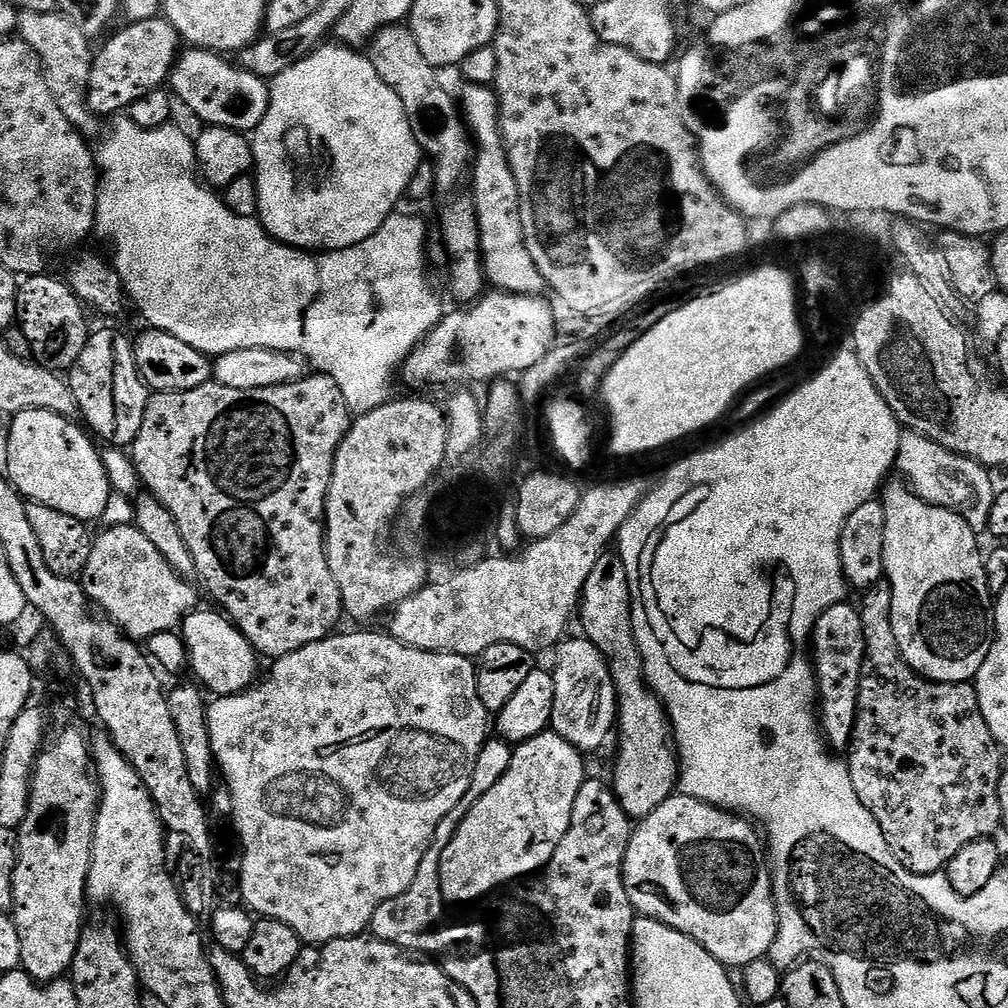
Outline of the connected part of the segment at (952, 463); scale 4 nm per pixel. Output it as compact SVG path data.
M908 430L900 437L896 468L905 476L903 479L910 485L911 491L925 502L960 513L977 534L987 529L992 505L990 492L984 488L975 488L975 484L986 483L990 476L989 469L984 465L969 460L967 456L959 456L957 452L946 450L940 444L927 440L919 432Z

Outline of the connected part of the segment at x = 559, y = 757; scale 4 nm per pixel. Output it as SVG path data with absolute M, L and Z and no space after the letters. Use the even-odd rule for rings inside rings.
M551 730L539 732L534 738L515 745L506 774L502 774L490 791L474 802L470 814L466 814L458 830L454 830L450 846L442 850L440 885L449 905L472 904L480 899L483 901L497 890L544 870L554 858L562 838L566 838L566 830L570 830L574 798L578 798L578 790L586 779L583 759L585 757L580 749Z

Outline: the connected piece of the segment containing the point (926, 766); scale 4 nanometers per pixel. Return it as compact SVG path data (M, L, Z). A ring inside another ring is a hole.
M881 582L874 588L867 589L863 593L864 604L859 605L860 617L864 622L864 634L868 642L868 652L864 655L864 669L860 679L860 697L858 698L858 710L856 711L856 733L852 736L850 753L852 760L847 761L848 772L852 775L852 785L858 794L858 798L874 814L886 842L892 847L892 852L908 867L910 872L917 872L920 876L934 876L943 873L958 850L962 846L970 846L970 842L995 837L996 831L1002 828L1000 819L1002 818L1002 802L999 798L1001 749L992 737L990 726L984 720L984 715L980 713L980 703L975 687L971 683L966 684L938 684L934 680L926 680L920 673L915 672L908 663L904 661L904 656L900 652L898 642L894 638L892 629L892 590L887 583Z

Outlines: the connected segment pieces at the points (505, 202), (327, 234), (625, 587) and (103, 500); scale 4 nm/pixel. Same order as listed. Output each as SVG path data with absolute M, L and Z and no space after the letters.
M468 84L465 87L464 100L462 96L462 115L467 123L469 133L474 137L478 151L474 156L474 176L476 172L476 200L474 207L480 222L480 241L484 272L489 281L496 283L495 287L502 292L512 292L515 296L534 296L543 293L546 288L544 275L540 273L538 256L532 253L528 245L530 240L530 224L527 219L521 220L526 208L518 204L520 185L508 162L508 149L504 147L504 136L500 133L500 101L491 87L483 84Z
M336 42L331 43L325 43L317 48L306 59L290 66L290 70L282 70L282 74L271 77L269 110L264 120L250 136L254 175L256 184L259 186L258 219L260 223L270 235L282 241L283 244L289 244L292 248L319 250L320 252L337 252L343 248L353 248L366 242L366 238L373 236L387 222L388 217L397 211L396 203L400 199L402 201L405 199L410 182L422 163L420 141L416 139L416 131L412 129L412 119L409 118L408 111L404 108L402 98L378 74L375 65L363 51L341 46Z
M605 554L598 558L598 566L586 578L584 595L578 609L578 620L584 623L583 635L596 645L596 649L604 655L608 669L616 687L618 701L618 736L620 732L620 749L616 752L616 773L610 779L611 787L616 793L622 810L633 821L639 822L649 816L666 798L677 791L680 779L680 758L676 750L676 741L672 722L664 701L652 691L648 677L644 675L644 654L641 641L636 635L634 611L632 612L632 596L634 600L634 584L628 581L628 568L620 556Z
M42 408L13 415L6 476L25 501L45 504L79 520L93 522L107 510L114 489L97 445L92 445L93 437L79 423L72 423L76 422Z

